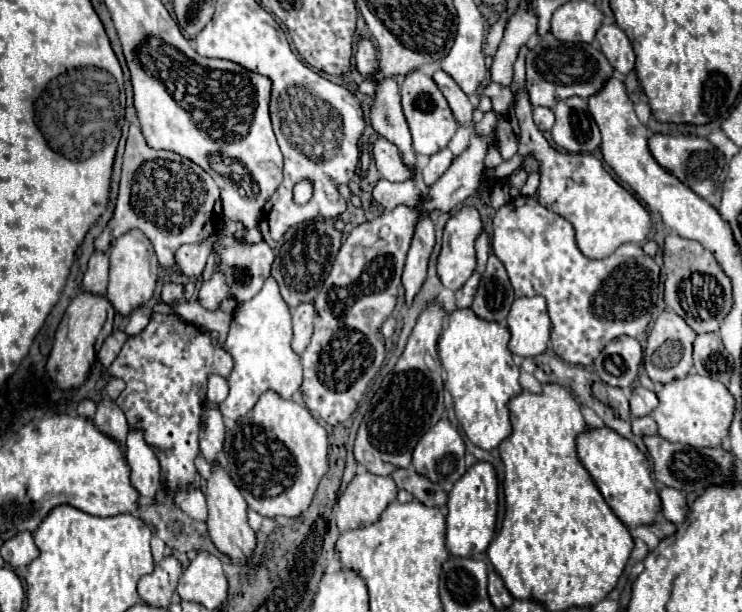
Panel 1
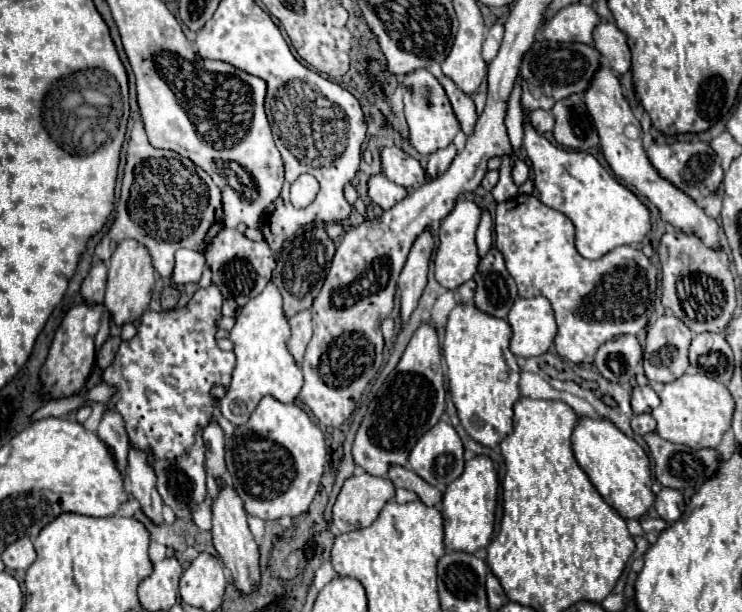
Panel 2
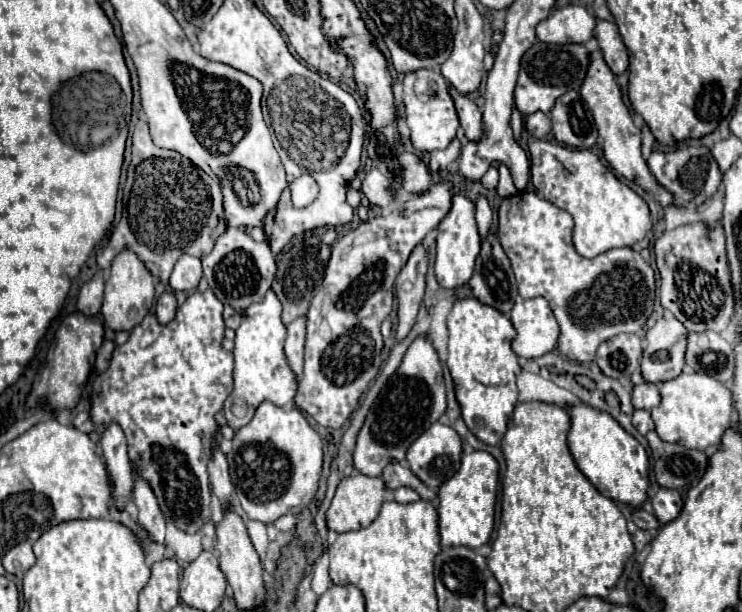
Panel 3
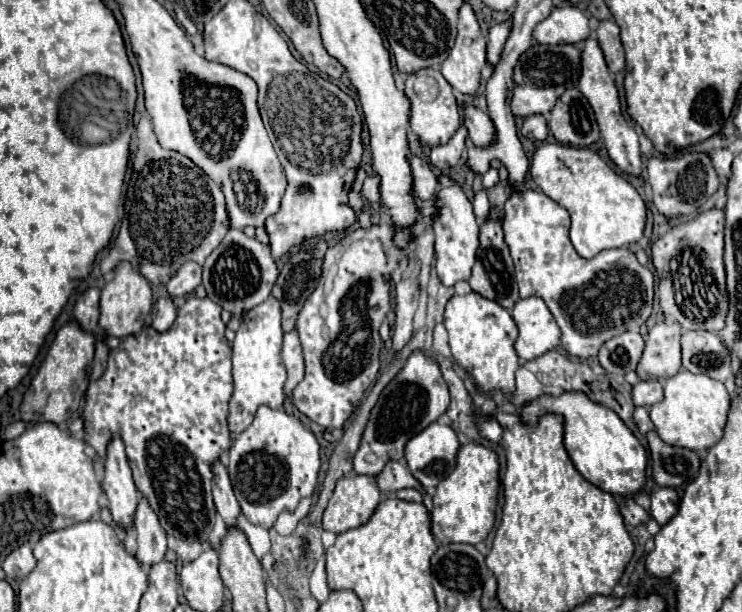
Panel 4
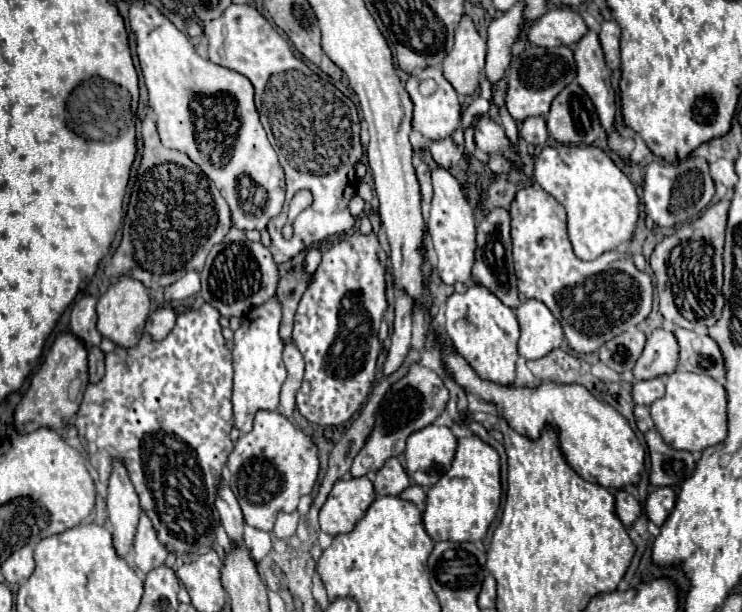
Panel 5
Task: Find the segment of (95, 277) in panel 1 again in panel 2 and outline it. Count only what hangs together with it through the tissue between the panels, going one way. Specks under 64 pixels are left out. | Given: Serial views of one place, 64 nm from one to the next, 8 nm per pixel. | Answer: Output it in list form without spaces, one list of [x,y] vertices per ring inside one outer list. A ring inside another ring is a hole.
[[[102,260],[92,262],[88,276],[82,282],[82,298],[88,304],[100,304],[104,302],[104,292],[106,292],[106,272],[108,266]]]

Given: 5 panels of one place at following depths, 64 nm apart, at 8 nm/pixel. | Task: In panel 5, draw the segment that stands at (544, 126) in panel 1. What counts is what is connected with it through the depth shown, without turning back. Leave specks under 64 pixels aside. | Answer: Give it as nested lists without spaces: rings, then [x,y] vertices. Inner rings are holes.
[[[536,116],[536,118],[526,118],[526,120],[522,122],[520,136],[522,136],[528,144],[534,144],[534,146],[544,146],[544,144],[546,144],[546,138],[548,138],[546,120],[544,120],[542,116]]]

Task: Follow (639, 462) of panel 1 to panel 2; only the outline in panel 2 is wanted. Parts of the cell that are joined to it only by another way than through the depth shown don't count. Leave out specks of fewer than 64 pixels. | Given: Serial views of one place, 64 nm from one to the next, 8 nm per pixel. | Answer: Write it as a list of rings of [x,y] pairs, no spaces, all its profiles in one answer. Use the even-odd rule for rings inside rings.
[[[580,418],[580,424],[572,434],[572,448],[578,464],[588,474],[596,490],[622,518],[638,520],[648,514],[648,510],[654,506],[654,494],[650,490],[650,462],[640,444],[622,434],[608,420]]]

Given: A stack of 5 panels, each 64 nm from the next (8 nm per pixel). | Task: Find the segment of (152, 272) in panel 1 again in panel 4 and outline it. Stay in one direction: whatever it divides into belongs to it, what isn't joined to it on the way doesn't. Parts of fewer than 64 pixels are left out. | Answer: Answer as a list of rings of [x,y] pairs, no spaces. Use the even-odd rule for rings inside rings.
[[[120,262],[114,268],[114,278],[110,282],[106,282],[102,288],[100,322],[98,322],[100,328],[108,336],[118,336],[118,338],[124,338],[128,334],[138,334],[144,328],[150,310],[152,310],[150,282],[142,274],[138,274],[138,270],[134,270],[134,266],[130,262]]]

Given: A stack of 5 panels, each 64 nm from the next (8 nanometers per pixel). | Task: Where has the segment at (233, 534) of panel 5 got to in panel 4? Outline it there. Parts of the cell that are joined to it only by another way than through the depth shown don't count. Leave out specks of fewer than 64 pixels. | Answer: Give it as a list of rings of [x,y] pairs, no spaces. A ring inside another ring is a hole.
[[[220,460],[214,462],[212,472],[214,472],[214,478],[212,478],[212,494],[214,494],[216,510],[224,518],[226,526],[232,526],[232,524],[236,524],[240,506],[238,506],[238,500],[234,496],[234,490],[232,490],[230,478],[228,478],[228,472],[226,472],[226,468],[224,468],[224,464]]]

